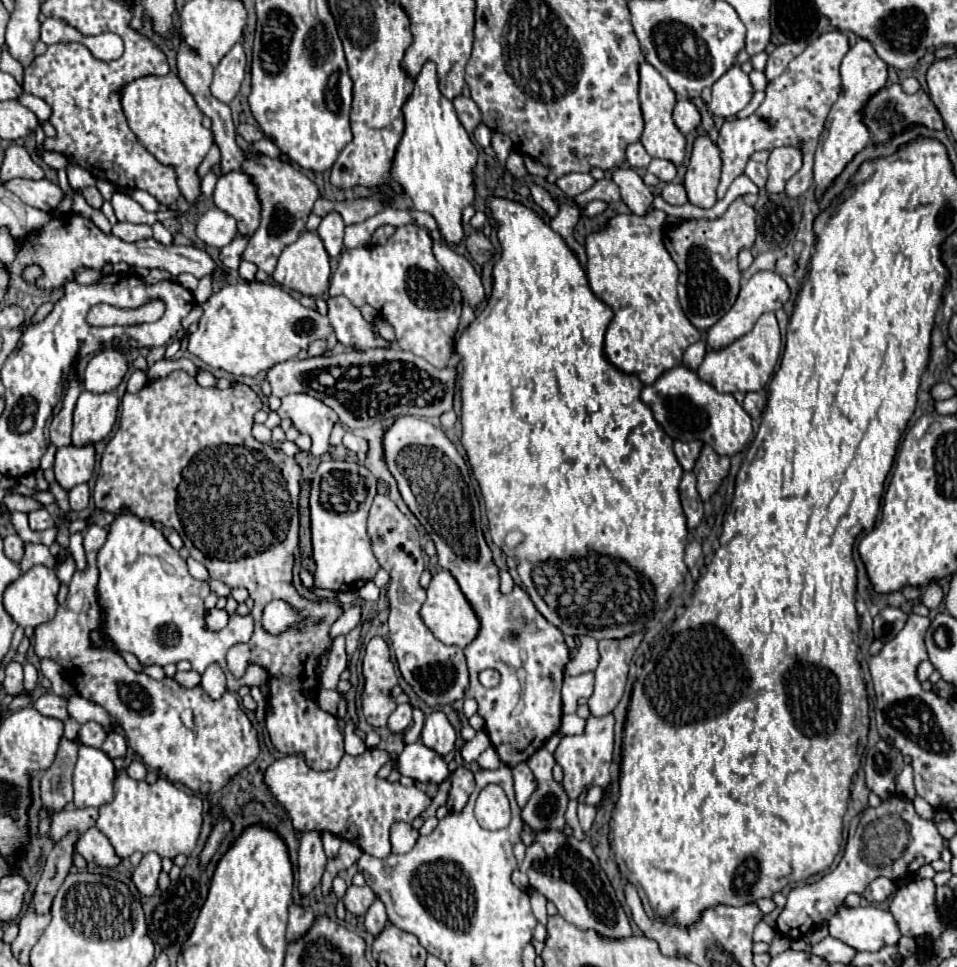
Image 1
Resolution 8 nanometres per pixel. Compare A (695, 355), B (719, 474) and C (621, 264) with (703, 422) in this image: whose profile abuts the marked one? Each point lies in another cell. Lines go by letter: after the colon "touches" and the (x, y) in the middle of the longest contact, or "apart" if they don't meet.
A: touches (688, 366)
B: touches (716, 451)
C: touches (662, 374)

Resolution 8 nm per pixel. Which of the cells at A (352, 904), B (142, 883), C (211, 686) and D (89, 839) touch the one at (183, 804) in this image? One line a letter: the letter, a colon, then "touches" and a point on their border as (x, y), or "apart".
A: apart
B: touches (154, 852)
C: apart
D: touches (109, 841)

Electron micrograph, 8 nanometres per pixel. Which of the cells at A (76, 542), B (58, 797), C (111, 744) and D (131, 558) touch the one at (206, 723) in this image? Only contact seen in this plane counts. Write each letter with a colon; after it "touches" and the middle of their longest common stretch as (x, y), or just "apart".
A: touches (85, 554)
B: apart
C: touches (124, 736)
D: touches (97, 580)

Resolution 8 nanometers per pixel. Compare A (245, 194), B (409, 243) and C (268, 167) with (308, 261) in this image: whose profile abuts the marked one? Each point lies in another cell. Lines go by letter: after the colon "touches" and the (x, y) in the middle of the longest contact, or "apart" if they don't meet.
A: apart
B: touches (329, 284)
C: touches (284, 248)

